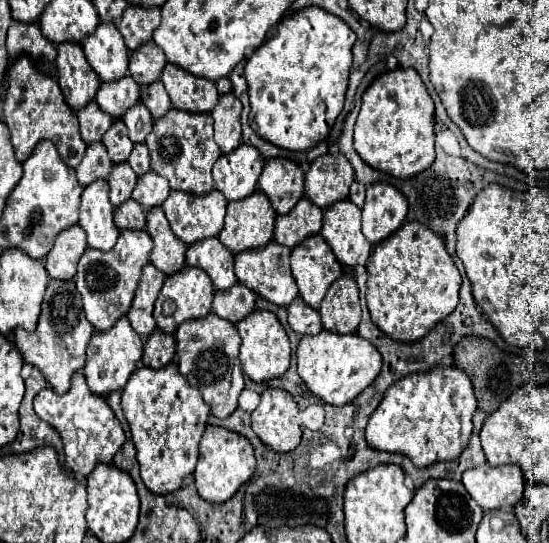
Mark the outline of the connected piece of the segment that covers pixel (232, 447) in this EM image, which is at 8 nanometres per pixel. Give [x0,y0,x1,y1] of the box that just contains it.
[194,426,256,504]

